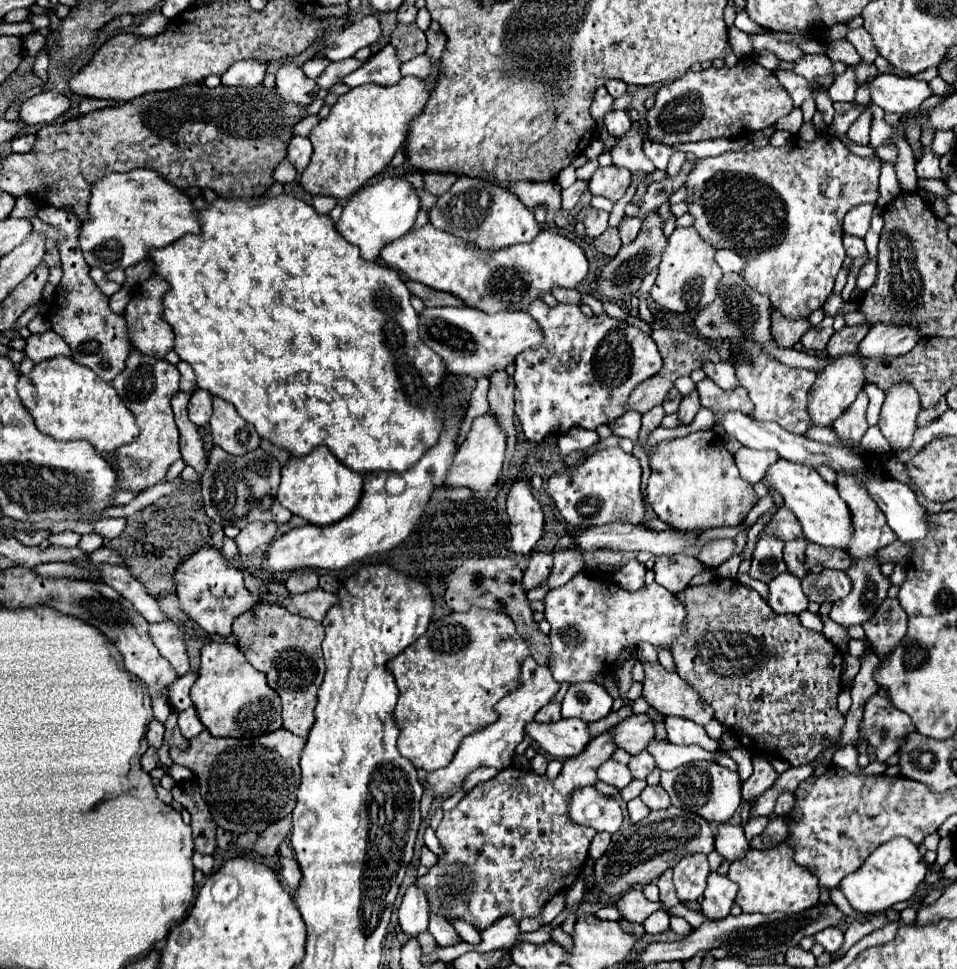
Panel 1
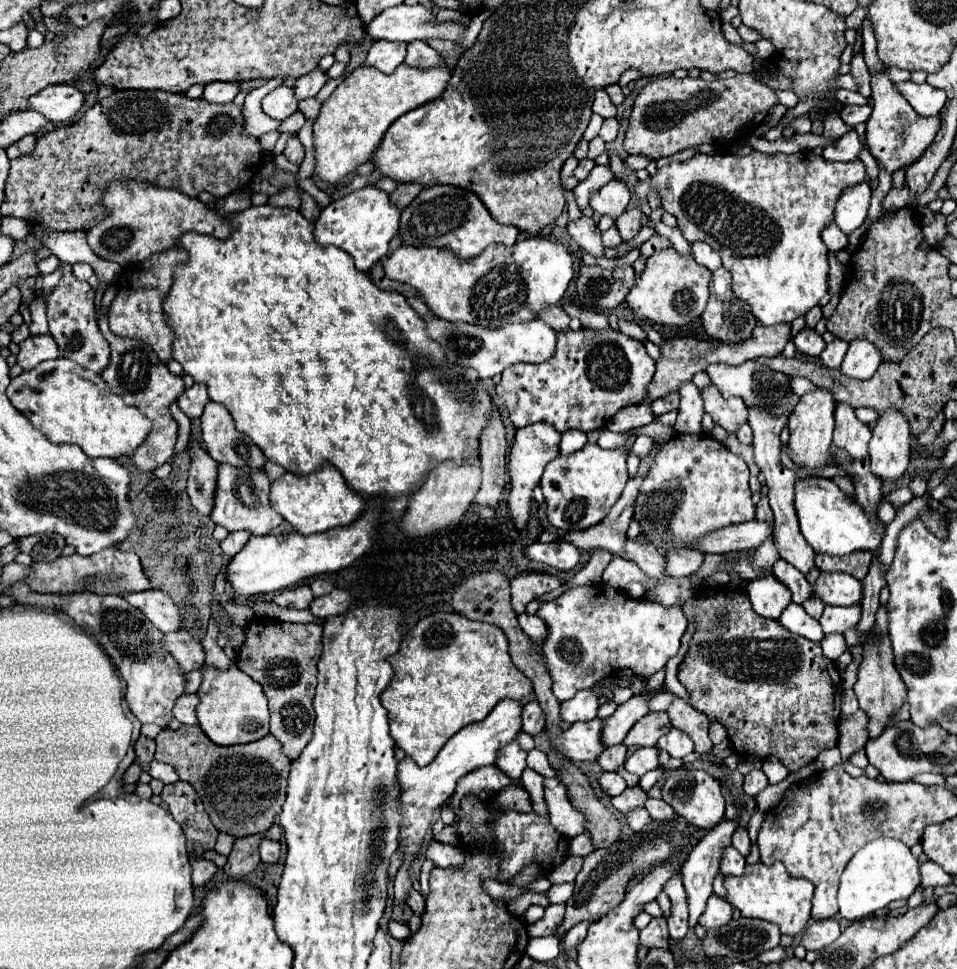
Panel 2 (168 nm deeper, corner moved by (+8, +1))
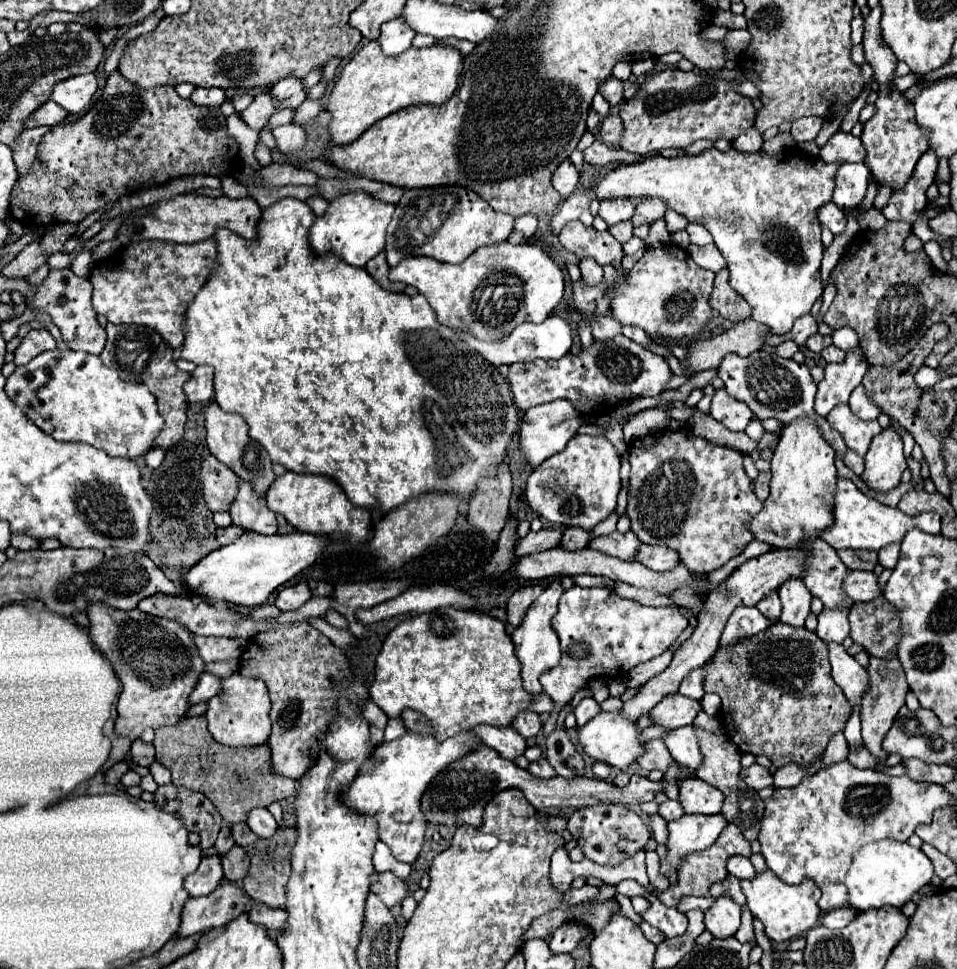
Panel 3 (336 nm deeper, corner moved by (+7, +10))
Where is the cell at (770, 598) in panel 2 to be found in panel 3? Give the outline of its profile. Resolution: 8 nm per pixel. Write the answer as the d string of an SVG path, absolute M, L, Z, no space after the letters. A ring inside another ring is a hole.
M771 592L769 596L765 596L759 604L757 604L757 610L771 618L771 620L777 620L781 616L781 600L779 600L779 594L777 592Z

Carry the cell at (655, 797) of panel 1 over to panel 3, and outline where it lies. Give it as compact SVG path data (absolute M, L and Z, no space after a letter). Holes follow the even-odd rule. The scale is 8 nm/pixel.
M667 800L667 802L663 802L659 806L659 814L669 822L669 820L679 818L683 814L683 808L681 808L681 804L677 800Z

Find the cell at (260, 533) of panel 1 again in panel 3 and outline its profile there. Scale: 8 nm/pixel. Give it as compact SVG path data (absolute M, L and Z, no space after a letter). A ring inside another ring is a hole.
M227 526L227 528L217 528L217 540L219 540L219 544L221 546L225 546L225 544L231 544L231 542L235 542L241 534L243 534L245 530L243 528L239 528L239 526Z

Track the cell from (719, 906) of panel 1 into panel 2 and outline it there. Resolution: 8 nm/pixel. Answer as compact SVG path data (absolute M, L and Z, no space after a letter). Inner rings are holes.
M712 895L708 899L708 905L706 905L706 911L702 913L700 917L700 925L708 931L712 927L722 927L724 923L728 923L732 919L732 905L726 901L726 899L720 899L716 895Z

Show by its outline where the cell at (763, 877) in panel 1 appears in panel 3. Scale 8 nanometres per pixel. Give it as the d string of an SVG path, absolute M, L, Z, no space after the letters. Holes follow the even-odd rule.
M765 870L761 874L755 874L755 878L751 880L741 880L741 890L747 896L751 914L763 922L765 934L773 942L797 938L819 922L821 910L817 906L817 900L821 898L821 890L815 886L813 880L803 880L801 884L787 884L771 870Z

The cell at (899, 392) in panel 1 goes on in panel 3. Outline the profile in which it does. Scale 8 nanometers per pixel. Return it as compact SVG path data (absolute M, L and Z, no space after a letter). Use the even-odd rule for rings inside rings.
M887 426L873 438L869 452L865 454L863 480L869 488L887 492L901 482L905 468L907 460L903 454L903 438L893 426Z

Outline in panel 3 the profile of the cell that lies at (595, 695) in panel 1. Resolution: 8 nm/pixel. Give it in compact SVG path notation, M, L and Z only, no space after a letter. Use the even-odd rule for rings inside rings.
M583 698L577 708L575 708L575 716L577 716L577 726L583 726L585 722L589 722L593 716L597 716L601 712L599 704L593 698Z

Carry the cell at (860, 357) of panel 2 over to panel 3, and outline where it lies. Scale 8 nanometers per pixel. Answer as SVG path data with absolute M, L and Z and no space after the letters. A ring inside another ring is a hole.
M861 346L849 350L841 364L827 364L825 378L817 386L815 412L819 416L827 416L837 404L847 402L853 388L861 384L861 378L865 376L867 368L869 362Z

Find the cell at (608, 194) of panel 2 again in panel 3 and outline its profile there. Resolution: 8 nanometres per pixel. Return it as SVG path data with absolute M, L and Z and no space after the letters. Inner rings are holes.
M611 198L611 200L603 200L599 206L599 216L609 224L617 224L623 220L631 220L635 210L635 204L629 198Z

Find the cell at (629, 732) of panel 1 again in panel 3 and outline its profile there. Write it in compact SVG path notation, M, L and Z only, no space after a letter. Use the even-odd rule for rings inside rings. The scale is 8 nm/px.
M671 694L663 698L653 710L651 710L651 722L655 726L661 726L665 730L675 730L687 724L693 724L701 704L693 698Z

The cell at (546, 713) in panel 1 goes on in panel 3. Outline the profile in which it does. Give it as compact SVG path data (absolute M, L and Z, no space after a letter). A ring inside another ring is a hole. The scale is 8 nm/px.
M523 710L523 712L519 712L517 718L513 720L513 728L515 728L523 738L537 736L537 732L541 730L541 718L539 718L537 712Z

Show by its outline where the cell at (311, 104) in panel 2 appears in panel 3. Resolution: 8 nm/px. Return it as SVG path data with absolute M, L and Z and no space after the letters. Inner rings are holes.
M285 108L282 110L278 110L277 112L275 112L275 114L273 114L273 116L271 116L267 126L270 129L274 129L278 126L282 126L287 123L291 123L294 112L295 110L291 108Z

